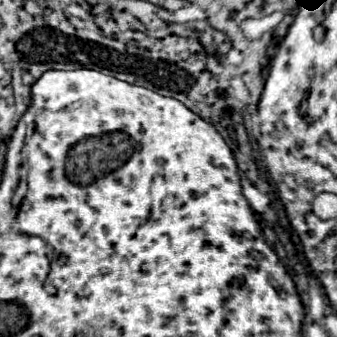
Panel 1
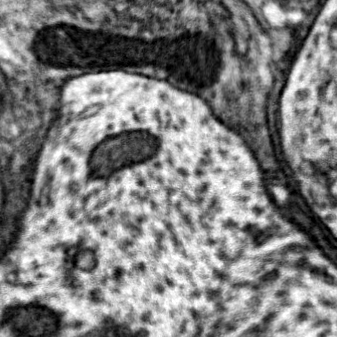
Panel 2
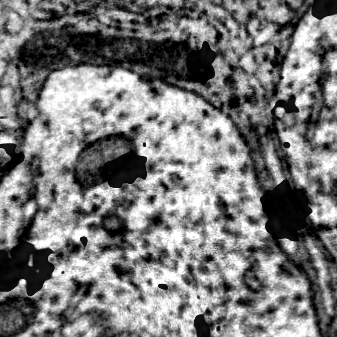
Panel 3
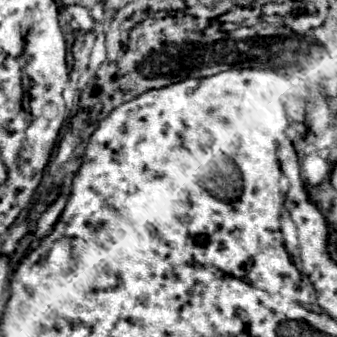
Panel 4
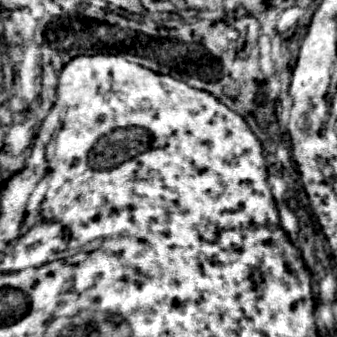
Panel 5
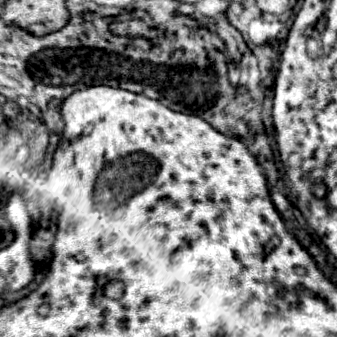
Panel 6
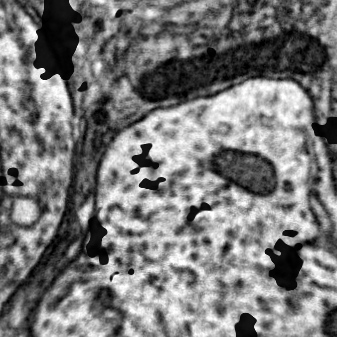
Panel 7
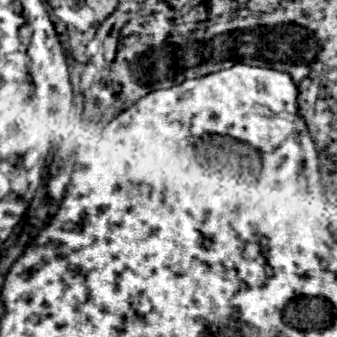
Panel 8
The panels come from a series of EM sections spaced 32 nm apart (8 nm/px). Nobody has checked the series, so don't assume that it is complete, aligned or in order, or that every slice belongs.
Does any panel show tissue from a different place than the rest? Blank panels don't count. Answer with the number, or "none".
none

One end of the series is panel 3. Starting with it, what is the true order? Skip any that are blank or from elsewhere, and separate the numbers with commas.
3, 4, 5, 7, 1, 8, 2, 6

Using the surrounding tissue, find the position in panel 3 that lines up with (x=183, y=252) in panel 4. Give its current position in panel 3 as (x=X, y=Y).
(x=130, y=235)

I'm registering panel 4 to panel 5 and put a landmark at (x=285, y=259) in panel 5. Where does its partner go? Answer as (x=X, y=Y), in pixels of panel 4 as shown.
(x=46, y=250)

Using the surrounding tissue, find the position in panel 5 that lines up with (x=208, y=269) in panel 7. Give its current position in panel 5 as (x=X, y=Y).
(x=151, y=242)

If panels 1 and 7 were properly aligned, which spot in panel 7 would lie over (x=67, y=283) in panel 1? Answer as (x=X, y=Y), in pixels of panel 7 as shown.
(x=277, y=293)

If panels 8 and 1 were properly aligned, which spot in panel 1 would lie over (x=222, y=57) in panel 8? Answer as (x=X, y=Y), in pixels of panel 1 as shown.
(x=110, y=66)

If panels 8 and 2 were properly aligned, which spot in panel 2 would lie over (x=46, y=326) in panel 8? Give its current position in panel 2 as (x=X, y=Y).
(x=307, y=327)

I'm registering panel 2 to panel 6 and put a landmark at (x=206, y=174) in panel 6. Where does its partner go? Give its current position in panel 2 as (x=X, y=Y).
(x=201, y=169)

